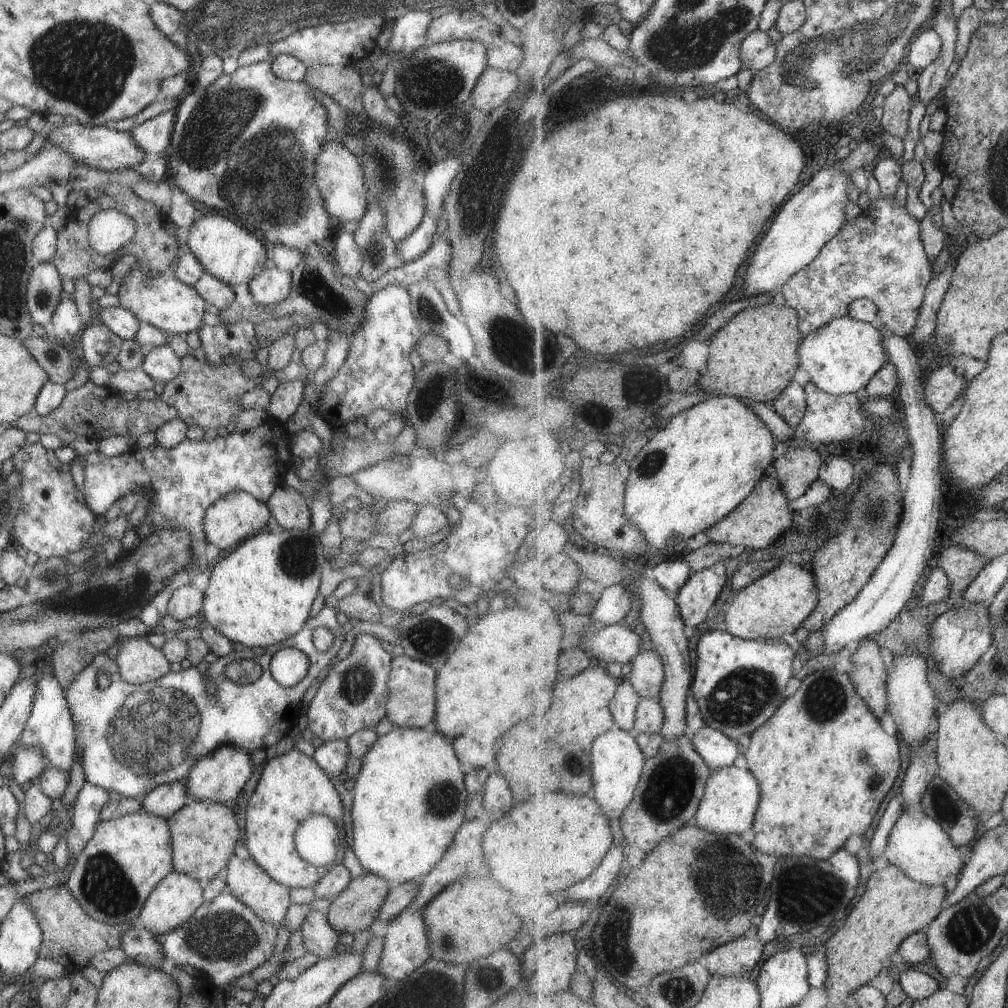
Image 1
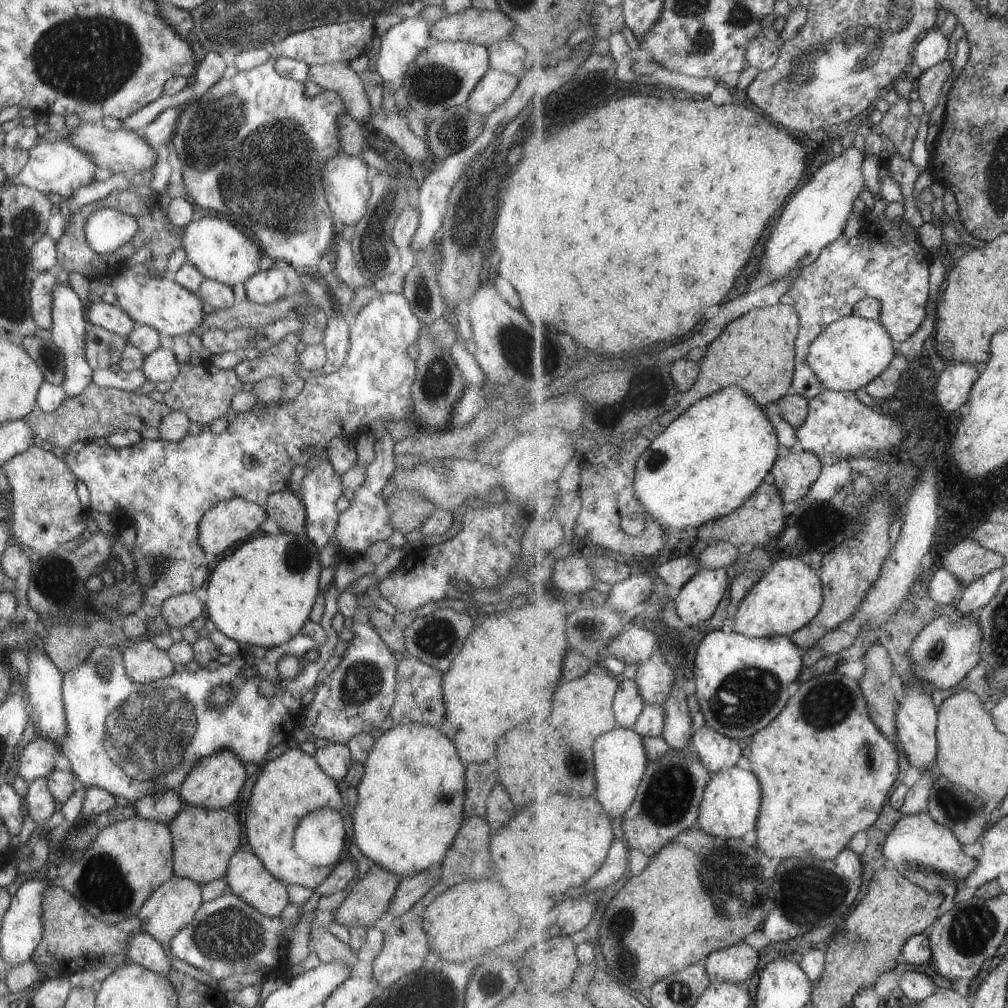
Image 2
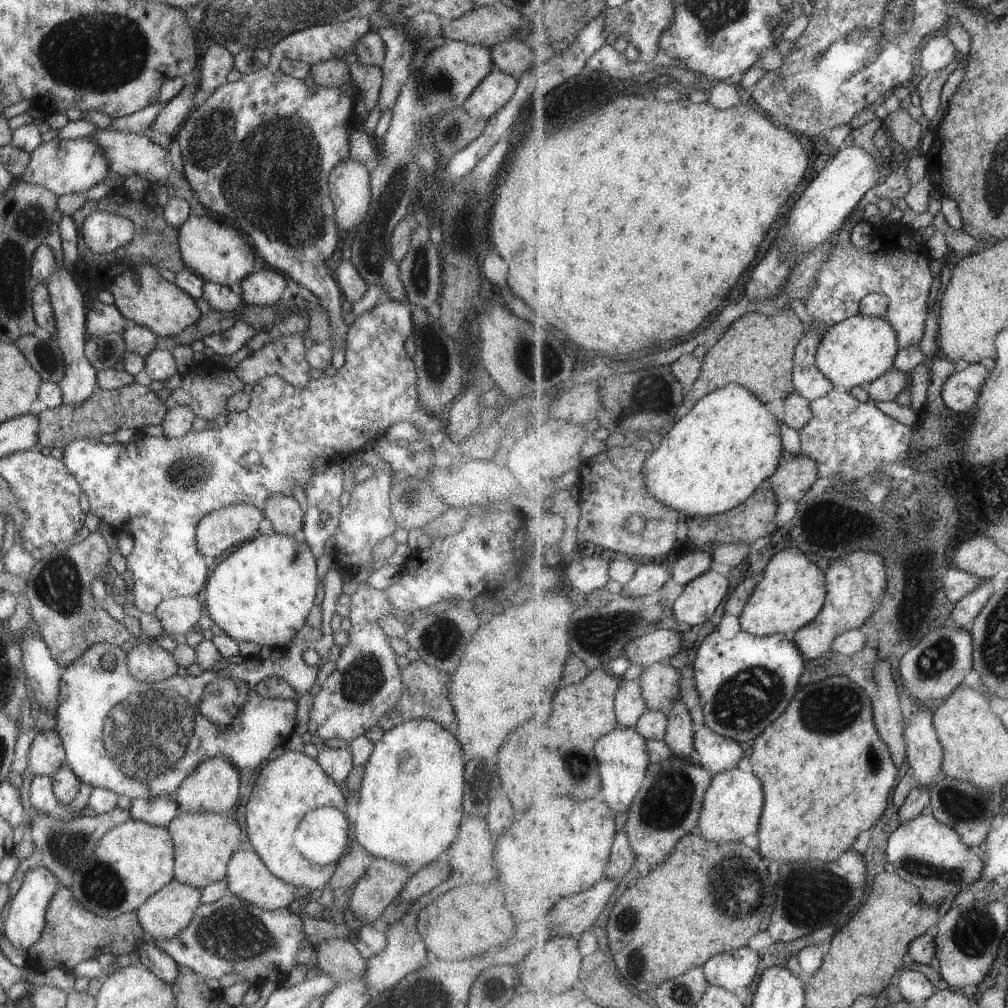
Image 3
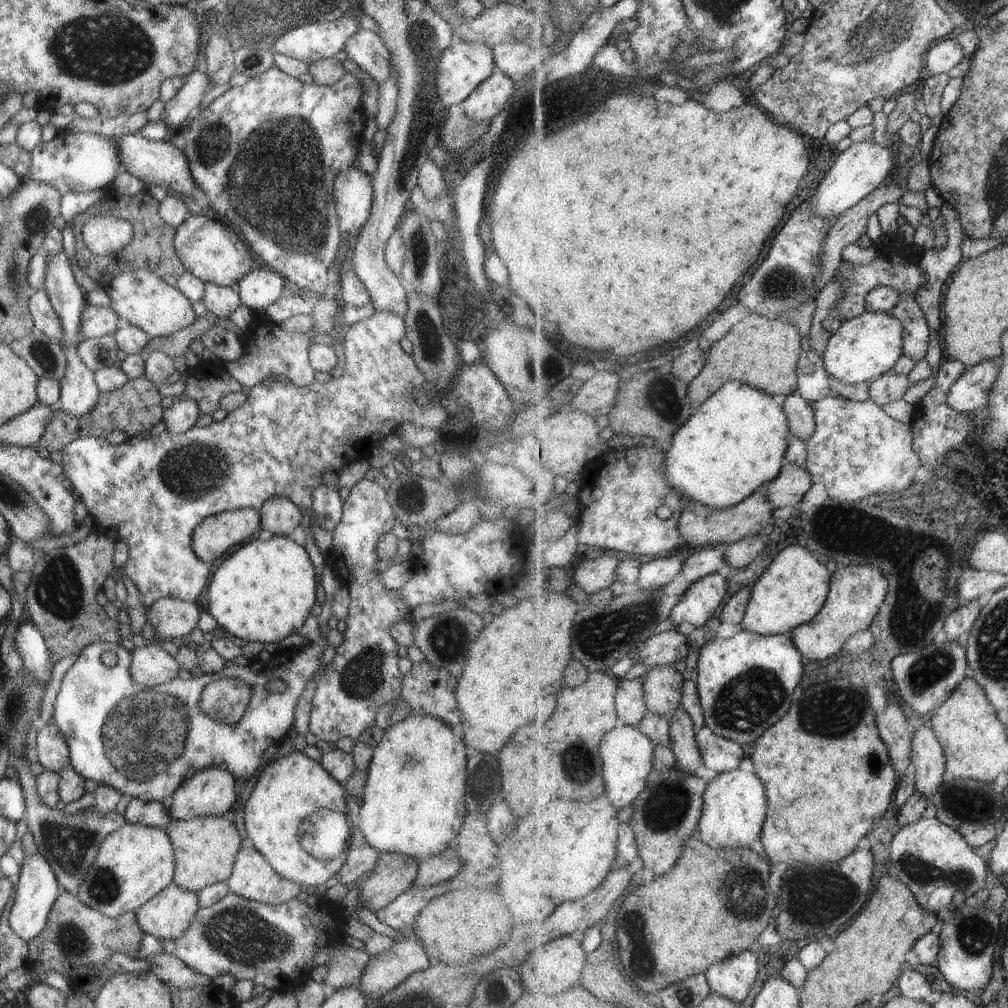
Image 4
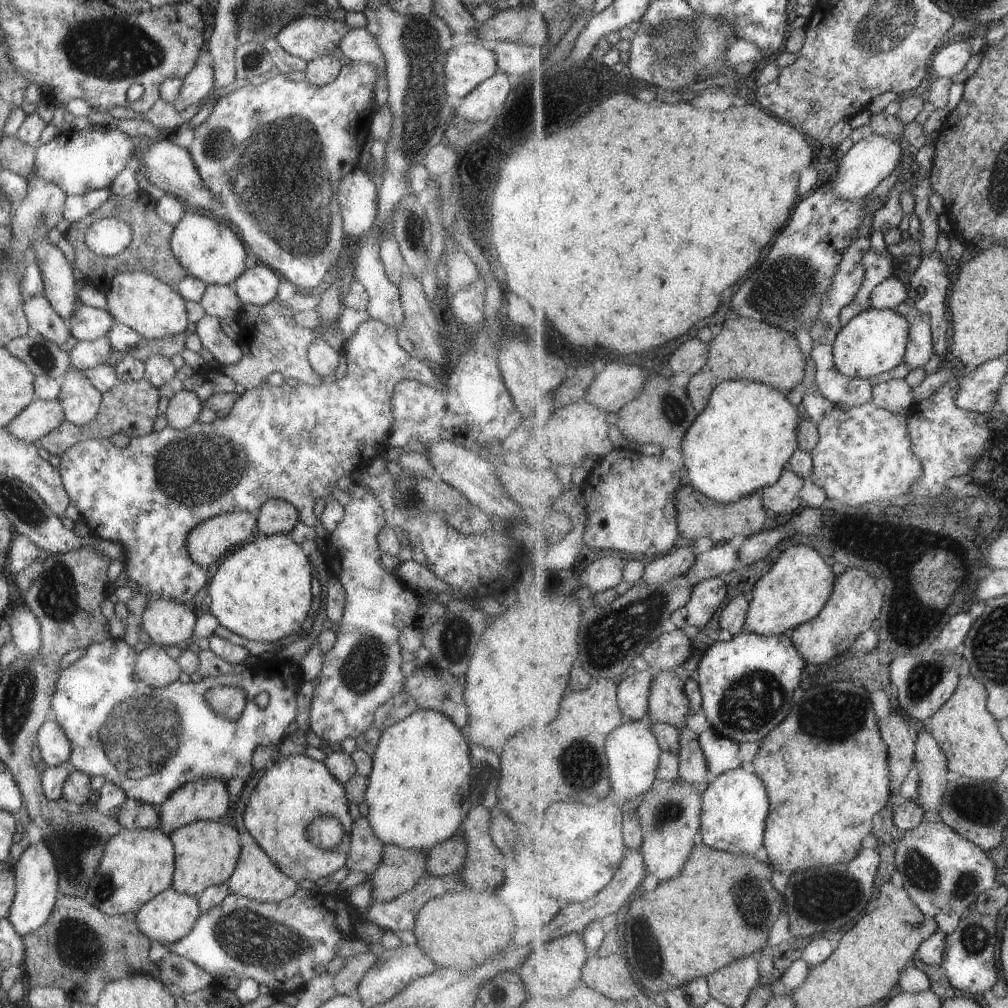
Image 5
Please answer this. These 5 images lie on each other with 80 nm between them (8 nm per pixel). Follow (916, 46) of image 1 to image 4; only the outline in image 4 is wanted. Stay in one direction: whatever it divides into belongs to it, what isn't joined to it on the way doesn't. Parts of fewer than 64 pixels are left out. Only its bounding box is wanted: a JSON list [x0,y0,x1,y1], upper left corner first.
[925,36,965,74]

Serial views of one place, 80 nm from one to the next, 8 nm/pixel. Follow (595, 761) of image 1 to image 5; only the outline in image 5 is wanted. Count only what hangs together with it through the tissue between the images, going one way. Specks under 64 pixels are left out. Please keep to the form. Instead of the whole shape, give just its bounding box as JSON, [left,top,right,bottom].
[606,719,663,802]

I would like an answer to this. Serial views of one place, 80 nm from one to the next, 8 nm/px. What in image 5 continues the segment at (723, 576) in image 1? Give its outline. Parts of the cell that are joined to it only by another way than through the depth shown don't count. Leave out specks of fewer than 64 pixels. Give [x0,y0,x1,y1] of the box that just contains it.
[672,578,727,630]

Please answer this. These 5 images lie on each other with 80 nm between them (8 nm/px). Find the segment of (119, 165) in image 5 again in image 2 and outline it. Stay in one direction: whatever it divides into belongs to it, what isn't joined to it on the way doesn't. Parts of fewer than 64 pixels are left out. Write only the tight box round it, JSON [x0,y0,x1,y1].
[1,139,97,199]

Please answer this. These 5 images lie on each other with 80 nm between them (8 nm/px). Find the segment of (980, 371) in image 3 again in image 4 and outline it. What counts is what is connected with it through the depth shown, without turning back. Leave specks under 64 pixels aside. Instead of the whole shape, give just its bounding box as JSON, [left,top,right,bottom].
[947,361,1001,414]

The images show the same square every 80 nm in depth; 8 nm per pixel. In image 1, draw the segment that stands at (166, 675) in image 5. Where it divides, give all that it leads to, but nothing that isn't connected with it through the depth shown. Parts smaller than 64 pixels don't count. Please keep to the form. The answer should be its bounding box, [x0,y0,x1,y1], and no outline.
[114,636,170,685]

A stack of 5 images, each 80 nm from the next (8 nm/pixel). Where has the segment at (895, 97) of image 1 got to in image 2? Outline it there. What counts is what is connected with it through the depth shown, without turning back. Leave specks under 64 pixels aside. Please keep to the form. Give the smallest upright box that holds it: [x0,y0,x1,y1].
[879,97,921,160]

